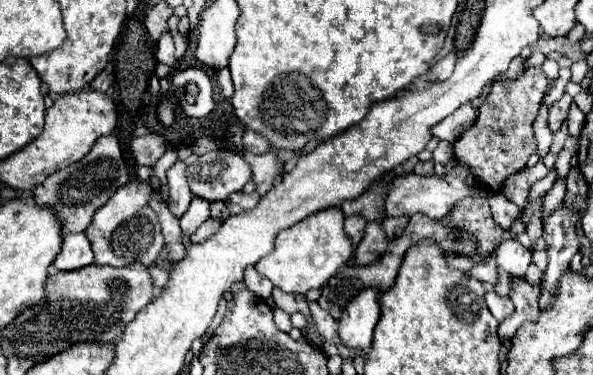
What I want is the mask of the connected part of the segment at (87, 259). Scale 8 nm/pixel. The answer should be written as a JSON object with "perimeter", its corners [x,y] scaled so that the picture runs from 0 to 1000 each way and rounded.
{"perimeter":[[[108,627],[105,669],[88,701],[94,723],[121,723],[121,717],[138,717],[152,707],[159,691],[155,659],[145,637],[145,627]]]}

